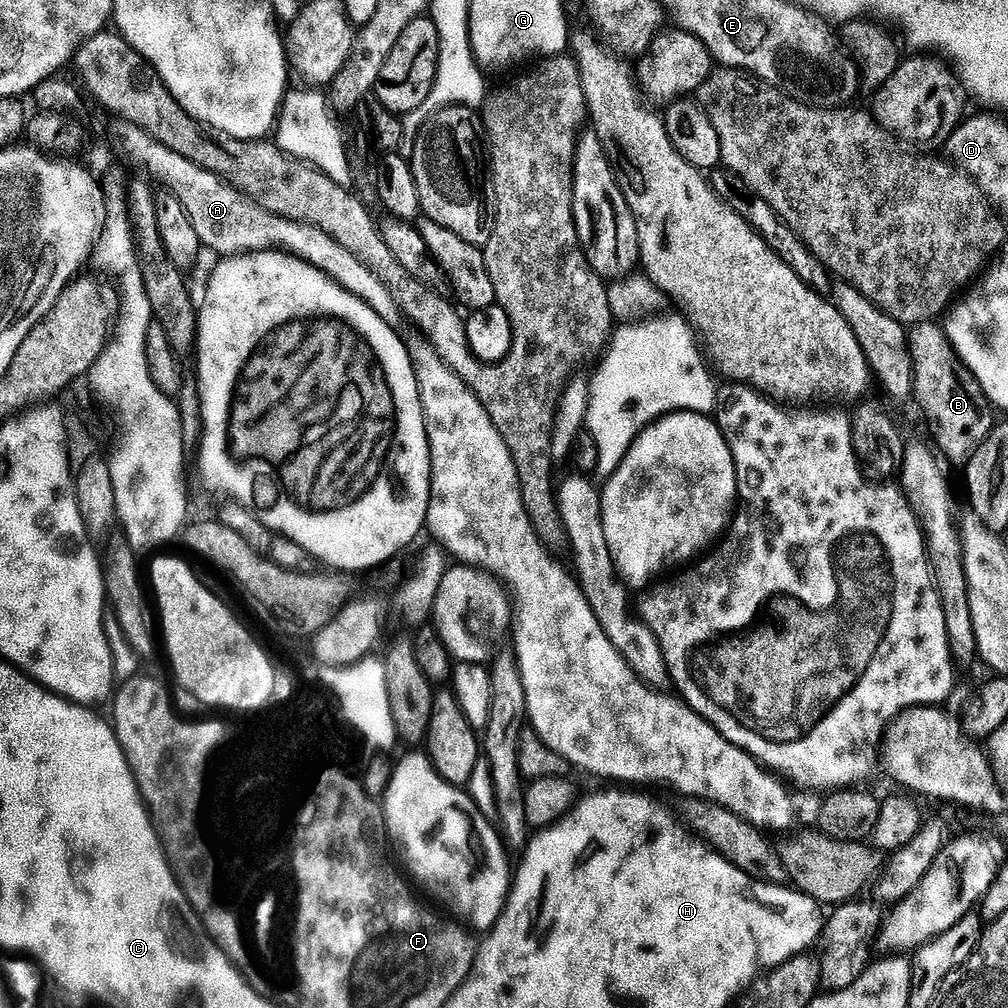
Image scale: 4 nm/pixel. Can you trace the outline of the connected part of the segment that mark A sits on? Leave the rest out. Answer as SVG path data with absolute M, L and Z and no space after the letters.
M154 143L148 148L144 163L147 173L161 186L171 189L182 200L187 216L194 226L197 241L218 253L218 256L244 255L246 252L283 251L300 260L312 264L315 268L329 274L336 272L354 272L356 255L348 247L342 246L320 227L286 219L261 206L257 197L249 195L235 185L227 183L222 190L222 177L216 182L212 174L208 176L196 170L196 163L170 150L162 144Z

